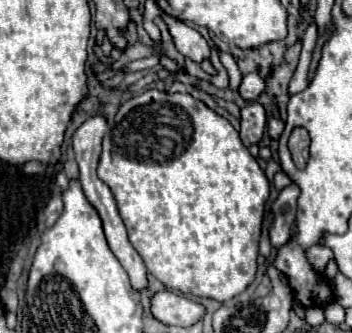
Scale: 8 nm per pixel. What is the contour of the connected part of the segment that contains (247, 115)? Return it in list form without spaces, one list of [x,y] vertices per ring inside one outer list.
[[[251,103],[241,109],[241,129],[239,137],[245,147],[259,143],[259,135],[263,135],[266,128],[266,112],[259,103]]]

